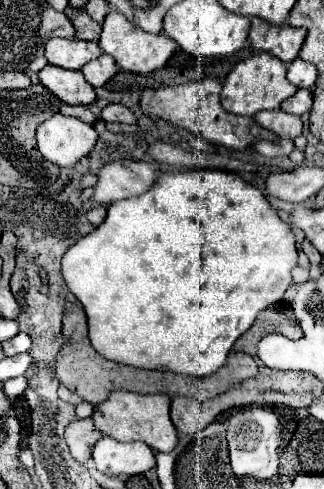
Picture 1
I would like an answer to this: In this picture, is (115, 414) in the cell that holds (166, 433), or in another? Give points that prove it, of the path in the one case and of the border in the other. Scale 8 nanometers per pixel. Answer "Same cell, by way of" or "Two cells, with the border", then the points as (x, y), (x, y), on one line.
Same cell, by way of (132, 410)

